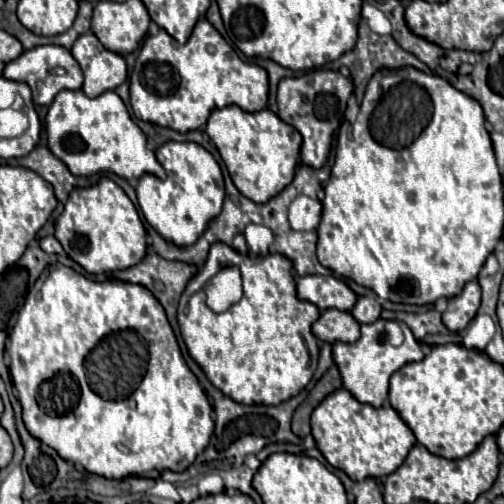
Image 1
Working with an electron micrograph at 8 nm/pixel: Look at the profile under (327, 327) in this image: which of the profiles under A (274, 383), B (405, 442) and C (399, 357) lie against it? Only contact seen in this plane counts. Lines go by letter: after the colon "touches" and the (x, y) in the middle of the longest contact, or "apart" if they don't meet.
A: touches (311, 328)
B: apart
C: touches (350, 341)

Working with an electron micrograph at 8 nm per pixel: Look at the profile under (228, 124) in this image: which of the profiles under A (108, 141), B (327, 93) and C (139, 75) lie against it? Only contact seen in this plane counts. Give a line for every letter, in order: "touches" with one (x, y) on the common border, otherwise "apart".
A: apart
B: touches (295, 129)
C: touches (232, 105)

